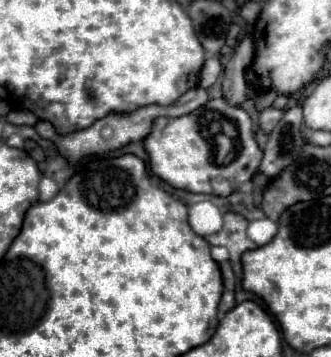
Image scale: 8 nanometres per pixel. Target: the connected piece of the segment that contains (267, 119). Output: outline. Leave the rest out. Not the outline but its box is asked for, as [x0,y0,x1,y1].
[259,107,283,133]

